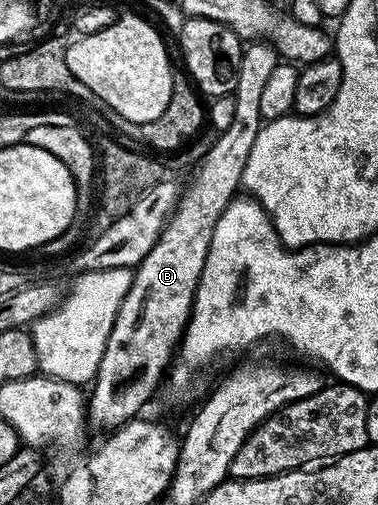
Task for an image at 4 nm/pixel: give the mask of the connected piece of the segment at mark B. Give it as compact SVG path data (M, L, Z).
M255 41L243 48L240 75L232 94L236 103L232 123L228 131L215 136L208 155L204 155L193 170L190 186L181 190L178 203L152 251L148 251L133 270L132 287L128 287L128 295L124 295L124 303L120 303L116 323L112 323L112 335L108 335L98 374L88 393L91 426L103 425L106 431L113 431L127 425L153 399L158 384L161 381L163 384L194 312L194 296L204 271L212 231L216 231L220 215L239 192L252 143L256 143L256 135L263 127L260 95L278 64L279 55L267 42Z

